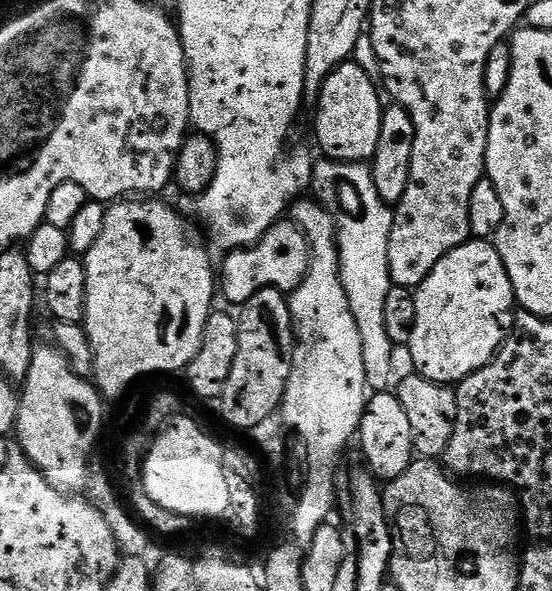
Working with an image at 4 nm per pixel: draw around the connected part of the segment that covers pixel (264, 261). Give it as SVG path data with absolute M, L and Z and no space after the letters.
M281 219L266 231L263 238L248 248L234 250L224 261L222 276L218 285L222 297L230 304L239 306L249 301L254 294L273 287L281 291L297 289L308 277L308 265L312 261L312 251L308 247L306 235L291 219Z

